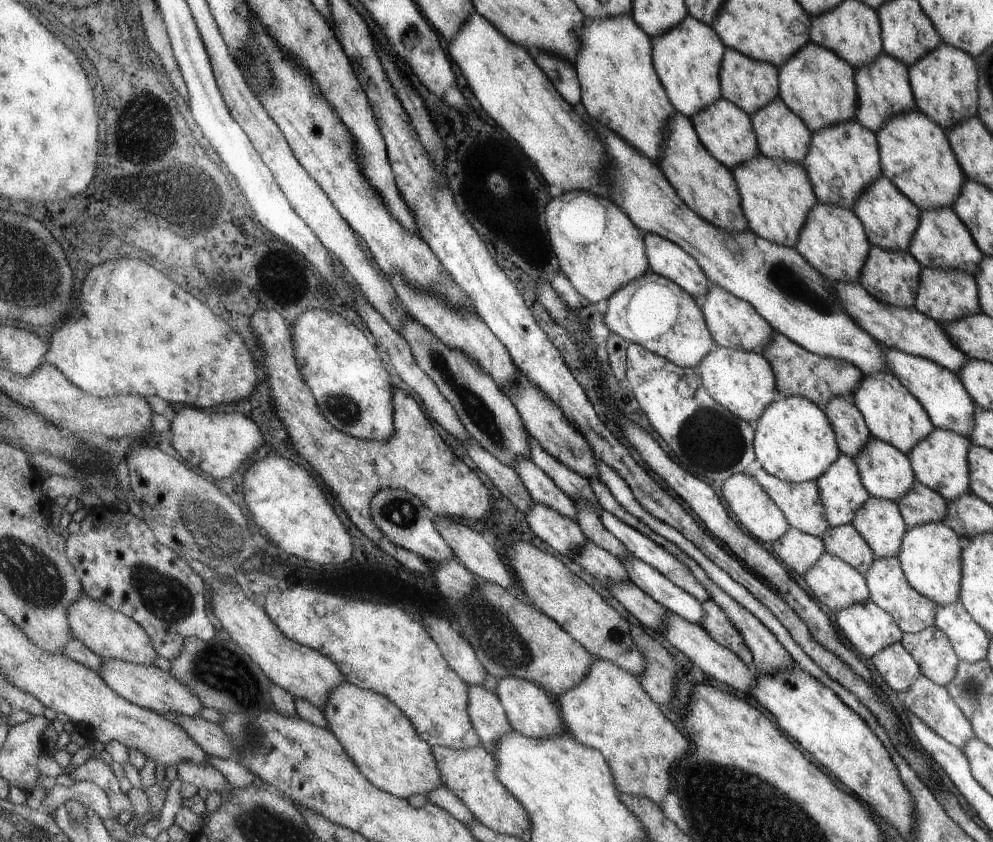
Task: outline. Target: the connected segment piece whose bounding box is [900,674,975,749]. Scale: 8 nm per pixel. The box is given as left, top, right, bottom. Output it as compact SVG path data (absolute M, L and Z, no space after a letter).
M921 674L920 678L907 688L907 691L900 692L900 694L905 708L923 720L924 724L934 729L941 737L944 737L944 740L962 749L970 740L974 739L975 732L971 721L967 719L963 709L956 704L945 685L936 684L935 681Z

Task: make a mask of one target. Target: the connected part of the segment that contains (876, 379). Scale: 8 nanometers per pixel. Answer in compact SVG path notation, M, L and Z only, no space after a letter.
M878 371L871 375L864 375L863 382L852 395L855 405L863 413L871 436L894 445L903 453L908 454L921 440L935 430L923 403L903 384L899 377L890 372Z

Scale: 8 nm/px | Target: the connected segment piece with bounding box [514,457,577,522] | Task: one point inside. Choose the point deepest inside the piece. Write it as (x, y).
(543, 490)

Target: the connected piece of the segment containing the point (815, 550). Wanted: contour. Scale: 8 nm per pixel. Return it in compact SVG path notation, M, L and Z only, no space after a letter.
M791 527L782 538L770 544L775 557L784 565L802 576L810 570L826 552L824 541L820 537Z

